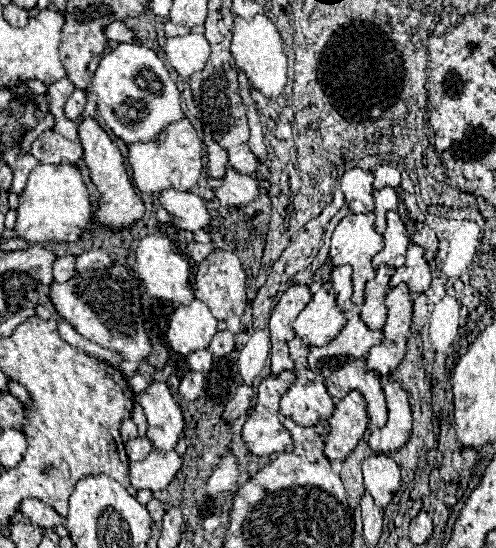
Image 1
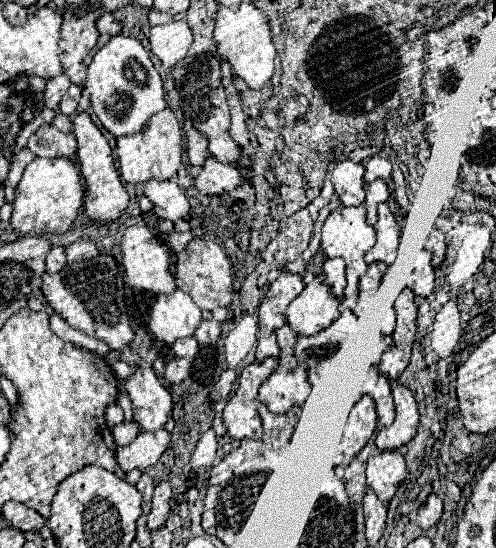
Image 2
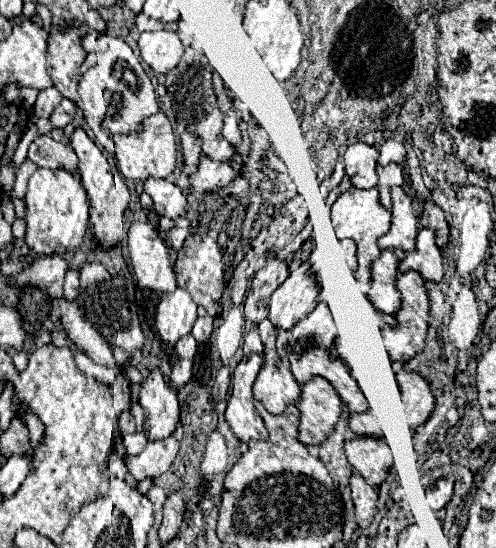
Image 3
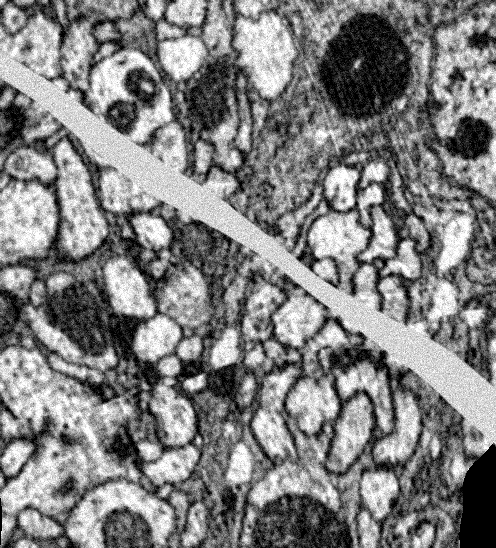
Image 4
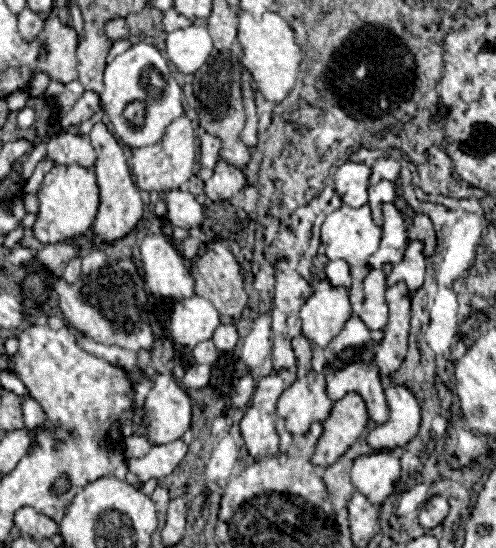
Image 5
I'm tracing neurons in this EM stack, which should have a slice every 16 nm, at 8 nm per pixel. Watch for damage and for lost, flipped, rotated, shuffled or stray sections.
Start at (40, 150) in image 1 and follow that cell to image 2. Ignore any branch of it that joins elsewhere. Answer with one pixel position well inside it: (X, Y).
(46, 142)

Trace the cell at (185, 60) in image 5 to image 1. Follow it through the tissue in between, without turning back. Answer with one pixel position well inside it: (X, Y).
(190, 53)

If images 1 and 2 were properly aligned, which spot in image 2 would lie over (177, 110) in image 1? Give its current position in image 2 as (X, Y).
(159, 99)

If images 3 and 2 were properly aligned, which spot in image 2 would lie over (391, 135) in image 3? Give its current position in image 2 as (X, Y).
(377, 151)

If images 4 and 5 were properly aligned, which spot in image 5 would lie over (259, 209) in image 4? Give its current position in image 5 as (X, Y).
(269, 206)

